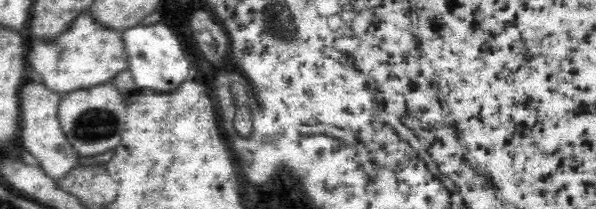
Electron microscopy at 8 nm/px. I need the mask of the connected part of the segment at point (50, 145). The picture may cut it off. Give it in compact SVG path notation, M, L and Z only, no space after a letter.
M25 80L23 88L19 91L21 122L23 122L23 126L20 126L21 144L37 158L45 174L55 181L65 177L79 162L78 151L66 139L58 121L60 98L60 93L49 90L43 83L33 84L32 80Z

